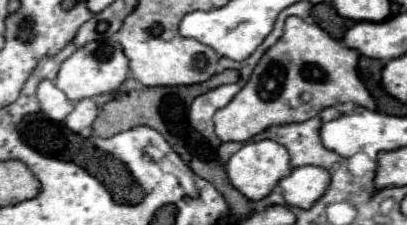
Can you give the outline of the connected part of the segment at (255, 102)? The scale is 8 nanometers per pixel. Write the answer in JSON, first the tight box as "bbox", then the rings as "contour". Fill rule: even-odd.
{"bbox":[214,16,376,142],"contour":[[[290,16],[284,24],[284,34],[258,60],[256,68],[252,70],[248,84],[224,108],[220,108],[214,114],[216,136],[224,142],[246,142],[248,138],[264,132],[270,126],[304,122],[306,118],[312,118],[314,114],[318,114],[322,108],[328,108],[332,104],[344,104],[344,102],[352,102],[352,104],[358,104],[362,108],[374,110],[376,104],[374,104],[370,92],[366,90],[366,86],[360,82],[360,78],[356,74],[356,64],[358,64],[358,52],[356,50],[342,46],[338,40],[334,40],[318,24],[306,22],[298,16]],[[304,92],[310,94],[310,102],[308,102],[310,106],[296,106],[296,98],[300,98]]]}

